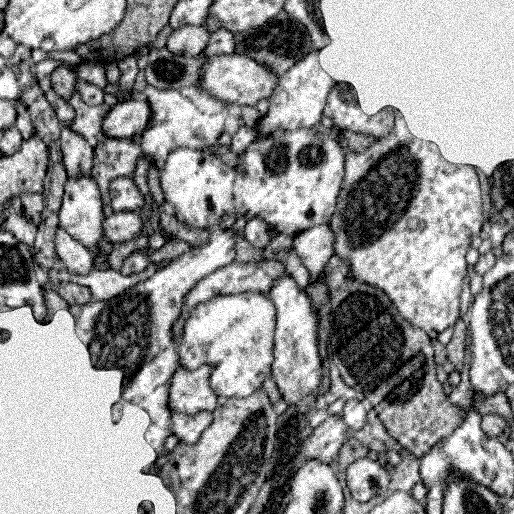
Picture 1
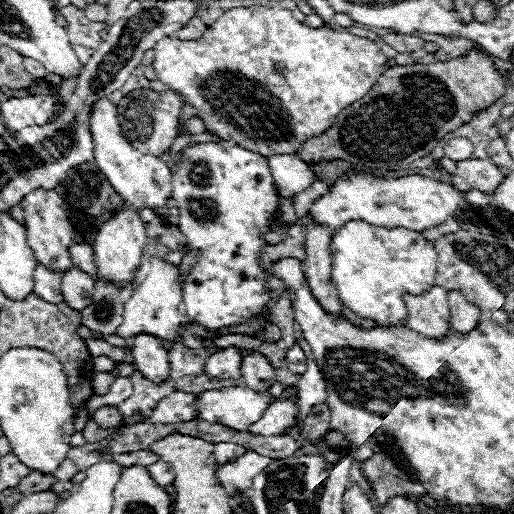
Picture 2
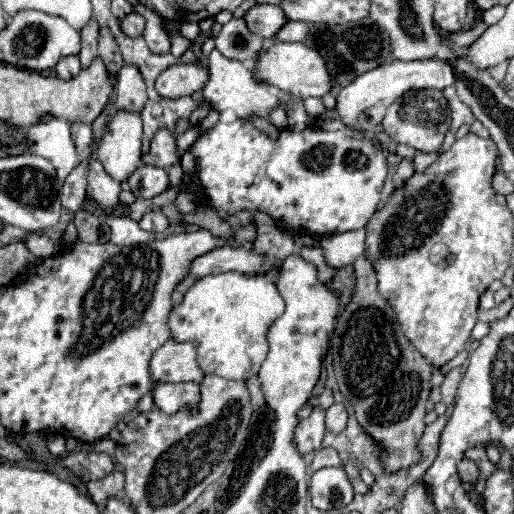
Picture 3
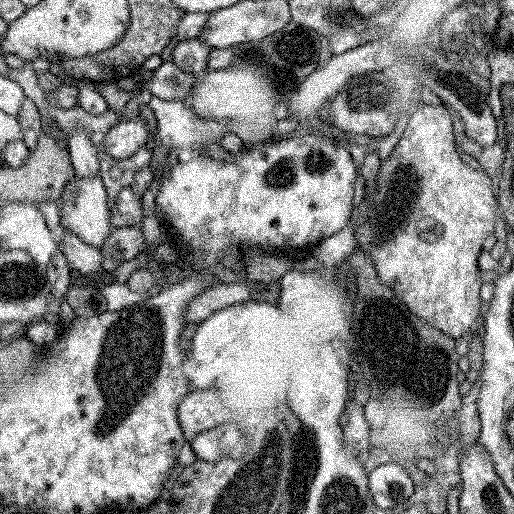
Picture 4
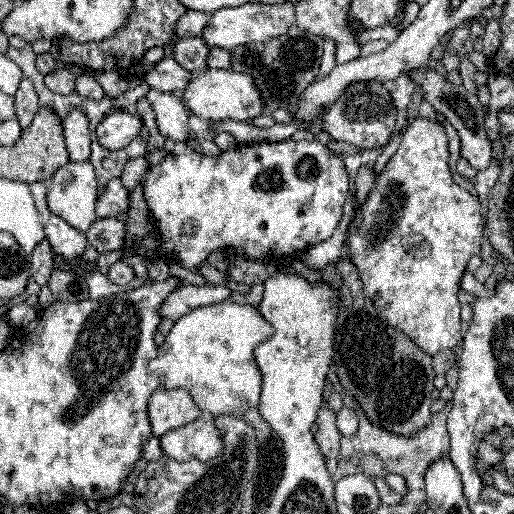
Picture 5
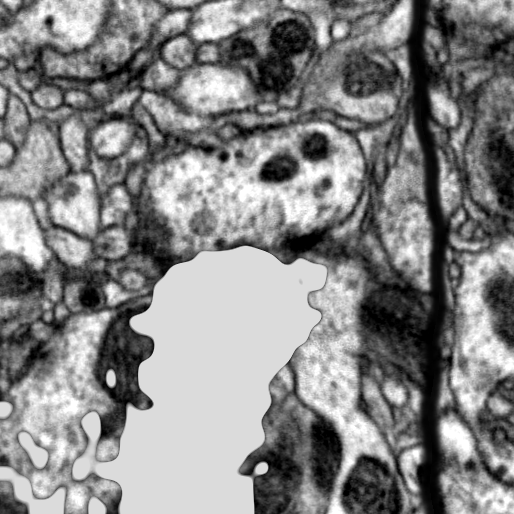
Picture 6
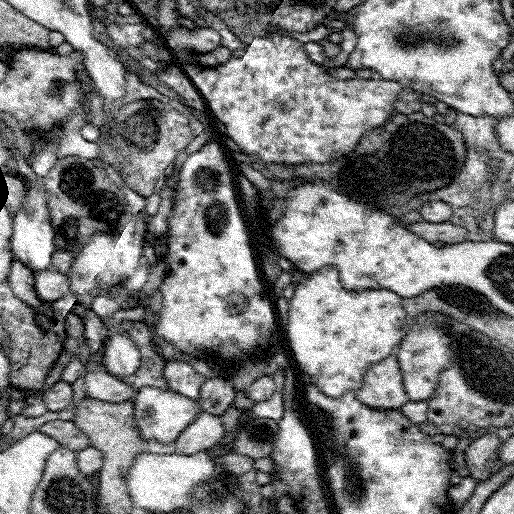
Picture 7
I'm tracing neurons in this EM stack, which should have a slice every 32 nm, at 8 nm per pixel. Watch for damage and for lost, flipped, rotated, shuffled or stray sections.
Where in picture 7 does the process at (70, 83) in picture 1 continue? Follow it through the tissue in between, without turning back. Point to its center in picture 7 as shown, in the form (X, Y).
(61, 395)

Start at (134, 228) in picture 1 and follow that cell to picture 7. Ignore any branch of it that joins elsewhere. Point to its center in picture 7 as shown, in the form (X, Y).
(216, 397)

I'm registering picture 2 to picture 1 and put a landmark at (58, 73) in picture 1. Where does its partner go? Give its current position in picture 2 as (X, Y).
(98, 418)

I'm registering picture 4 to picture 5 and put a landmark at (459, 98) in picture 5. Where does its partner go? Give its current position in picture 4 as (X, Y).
(460, 78)

